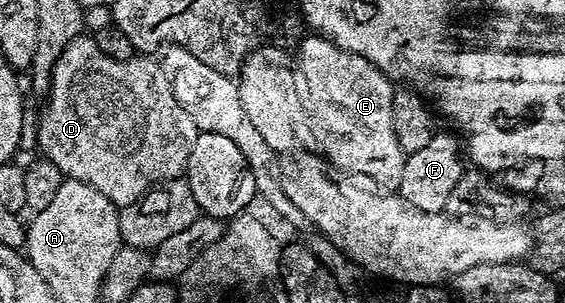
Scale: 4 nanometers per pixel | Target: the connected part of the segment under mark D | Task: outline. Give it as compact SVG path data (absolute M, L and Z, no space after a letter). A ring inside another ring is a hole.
M81 34L69 43L65 53L61 53L61 57L57 57L57 65L51 74L51 89L45 96L47 104L44 105L43 112L39 115L39 147L43 150L40 151L42 158L53 161L53 165L57 165L57 169L61 169L64 177L93 185L93 189L97 189L97 193L101 193L109 202L114 203L116 208L137 201L146 191L150 191L152 187L157 187L161 183L166 183L169 179L180 178L187 170L189 153L193 153L193 141L197 141L200 132L199 127L193 125L193 117L189 117L189 113L185 113L185 109L181 109L177 97L173 97L171 82L162 66L156 60L154 63L151 59L154 58L136 57L117 61L113 57L105 57L105 53L101 53L101 49L97 49L94 38L90 34Z

